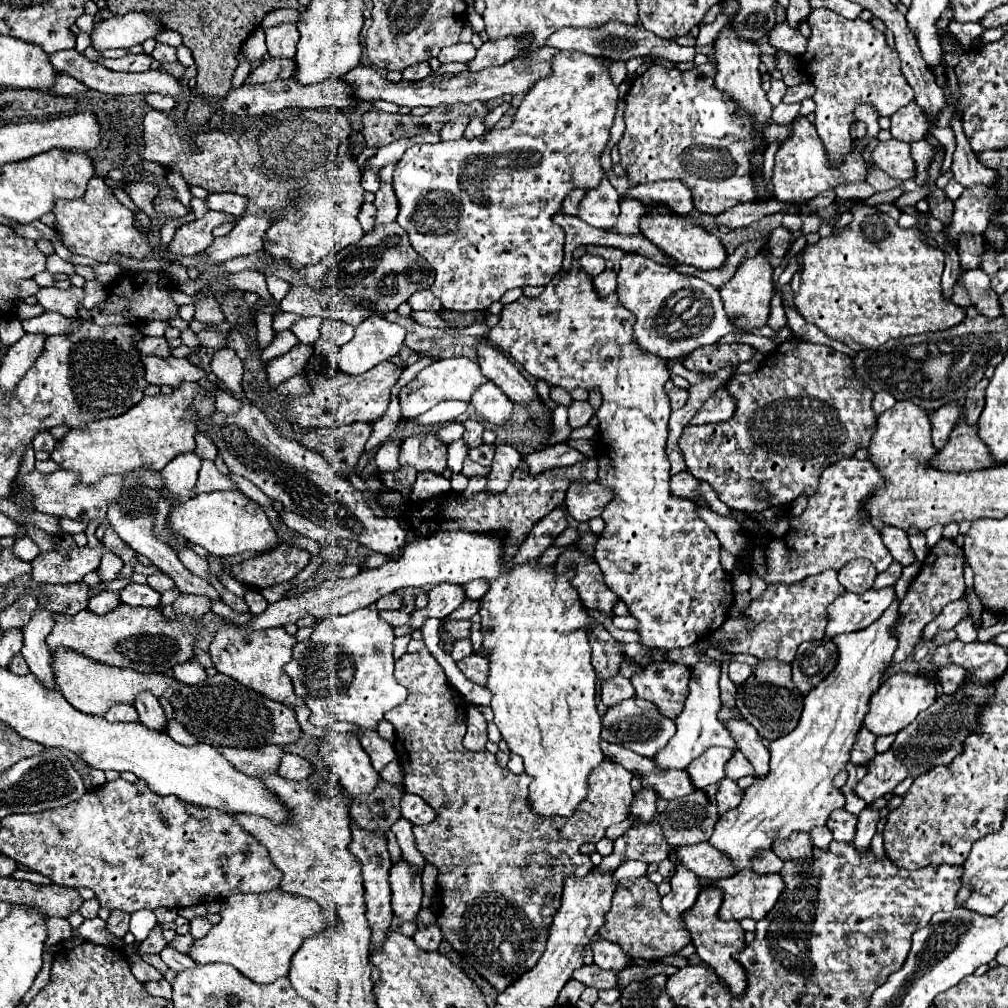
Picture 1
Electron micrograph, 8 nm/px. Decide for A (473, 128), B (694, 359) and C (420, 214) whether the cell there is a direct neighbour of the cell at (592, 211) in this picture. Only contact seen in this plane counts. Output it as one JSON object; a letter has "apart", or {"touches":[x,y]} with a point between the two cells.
{"A":"apart","B":"apart","C":{"touches":[598,184]}}

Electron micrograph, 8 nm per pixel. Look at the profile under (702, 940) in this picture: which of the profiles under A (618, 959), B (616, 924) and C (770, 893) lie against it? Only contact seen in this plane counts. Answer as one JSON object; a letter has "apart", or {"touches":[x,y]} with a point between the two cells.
{"A":"apart","B":{"touches":[687,930]},"C":{"touches":[719,909]}}

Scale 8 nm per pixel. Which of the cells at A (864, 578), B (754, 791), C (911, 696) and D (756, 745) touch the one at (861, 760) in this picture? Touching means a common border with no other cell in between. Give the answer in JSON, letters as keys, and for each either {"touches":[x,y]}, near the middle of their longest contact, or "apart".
{"A":"apart","B":{"touches":[853,743]},"C":{"touches":[870,730]},"D":"apart"}

